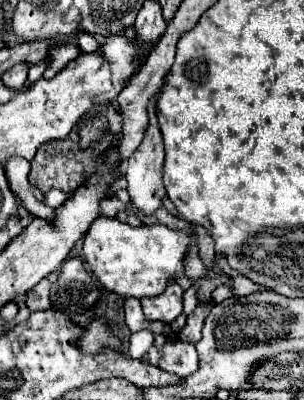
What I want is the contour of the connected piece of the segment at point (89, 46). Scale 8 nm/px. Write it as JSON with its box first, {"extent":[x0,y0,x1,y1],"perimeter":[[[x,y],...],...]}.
{"extent":[78,32,100,53],"perimeter":[[[78,32],[78,44],[80,44],[82,52],[100,53],[100,44],[96,42],[96,38],[94,38],[92,34],[86,34],[86,32]]]}

